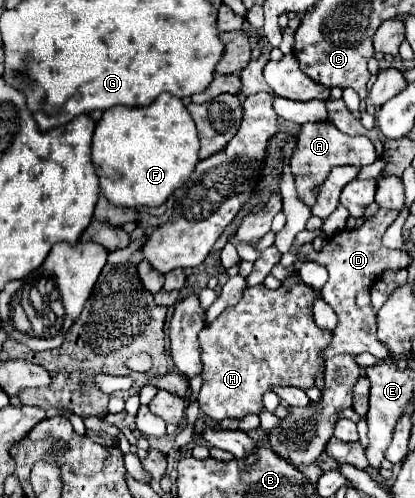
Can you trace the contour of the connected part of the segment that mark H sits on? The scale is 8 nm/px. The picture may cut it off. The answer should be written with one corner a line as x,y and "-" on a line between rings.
299,273
289,275
279,289
271,291
265,285
245,289
237,305
227,307
213,323
205,325
199,333
201,343
201,361
203,361
203,387
199,391
197,403
201,411
213,421
223,421
227,417
241,419
245,415
259,415
263,407
263,395
271,387
299,387
309,391
315,385
315,377
325,371
323,351
331,341
331,331
317,327
313,319
313,303
317,301
319,291
301,281

